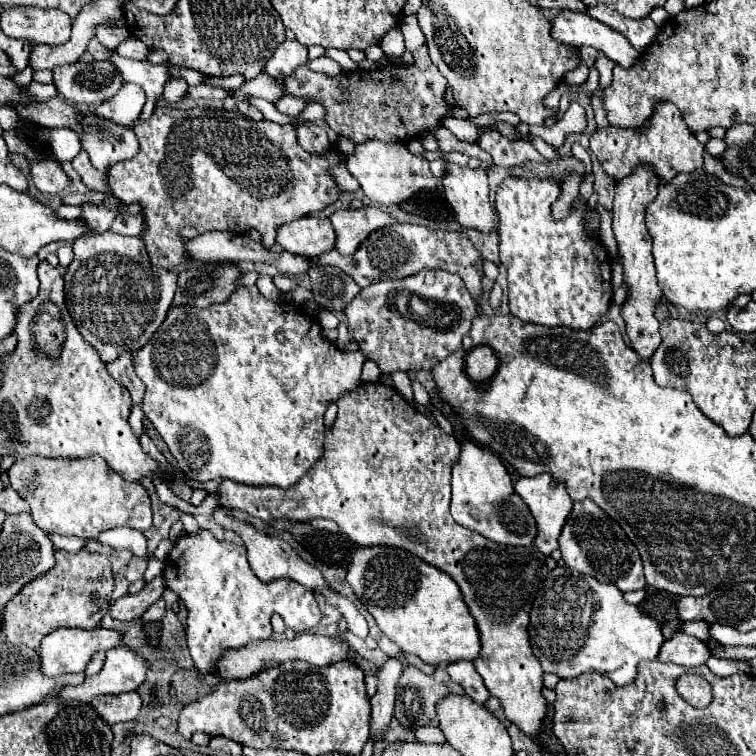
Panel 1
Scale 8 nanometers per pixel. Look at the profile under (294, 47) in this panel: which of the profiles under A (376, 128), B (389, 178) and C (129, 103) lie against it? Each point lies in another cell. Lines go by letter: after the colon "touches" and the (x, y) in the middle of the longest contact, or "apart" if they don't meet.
A: touches (293, 70)
B: apart
C: apart

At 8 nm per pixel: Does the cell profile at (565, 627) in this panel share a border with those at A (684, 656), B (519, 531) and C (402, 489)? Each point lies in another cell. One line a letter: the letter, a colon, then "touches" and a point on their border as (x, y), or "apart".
A: touches (658, 649)
B: apart
C: touches (528, 624)

